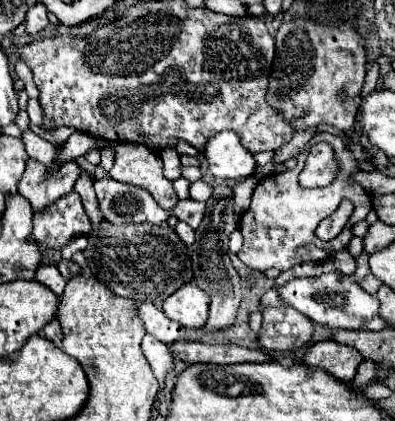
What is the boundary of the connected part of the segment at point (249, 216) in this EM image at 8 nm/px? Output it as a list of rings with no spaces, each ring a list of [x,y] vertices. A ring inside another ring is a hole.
[[[318,133],[308,141],[306,149],[298,155],[298,165],[294,169],[284,171],[284,173],[272,173],[272,175],[266,175],[264,179],[260,179],[256,189],[254,189],[252,203],[240,219],[240,231],[242,231],[242,237],[244,237],[244,245],[238,251],[240,261],[254,271],[268,271],[272,267],[276,267],[280,271],[286,271],[286,269],[290,269],[294,265],[300,265],[300,263],[324,261],[324,259],[330,257],[332,251],[344,249],[348,245],[348,241],[352,239],[350,225],[366,219],[366,215],[372,209],[372,197],[362,187],[348,181],[350,175],[358,169],[358,165],[354,161],[354,155],[364,155],[364,149],[360,145],[352,143],[352,151],[348,151],[340,137],[330,135],[330,133]],[[320,141],[328,143],[334,149],[334,159],[338,159],[338,169],[340,171],[330,185],[316,187],[316,189],[306,189],[298,183],[298,175],[304,169],[304,161],[306,161],[308,151]],[[342,199],[352,201],[352,205],[354,205],[352,217],[348,219],[346,227],[342,229],[342,233],[336,239],[330,239],[330,241],[318,239],[316,233],[314,233],[316,225],[324,217],[328,217],[338,207],[338,203]]]

